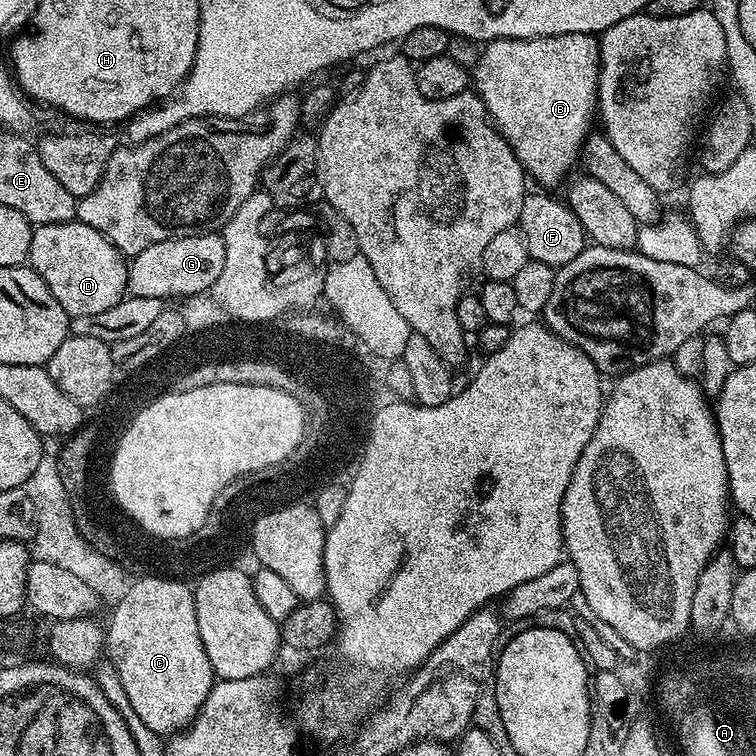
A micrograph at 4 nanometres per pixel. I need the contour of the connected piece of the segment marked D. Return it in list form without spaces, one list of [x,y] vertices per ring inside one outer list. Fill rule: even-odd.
[[[78,219],[35,225],[27,263],[50,286],[50,294],[58,298],[58,306],[66,310],[69,318],[99,314],[128,292],[129,261],[94,226],[86,226]]]

